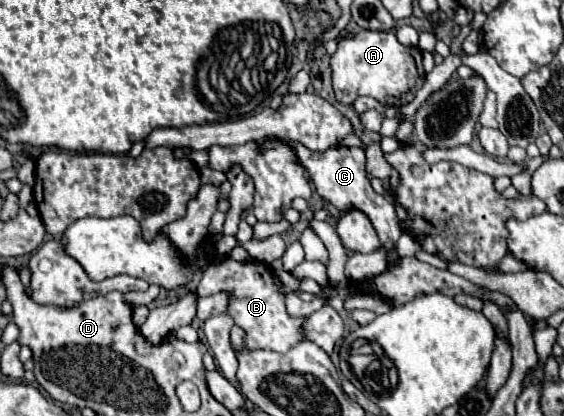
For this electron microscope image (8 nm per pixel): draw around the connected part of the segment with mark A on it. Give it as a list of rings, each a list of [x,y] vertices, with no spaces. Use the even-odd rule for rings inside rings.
[[[363,29],[353,37],[339,39],[337,51],[331,57],[331,81],[335,99],[343,105],[351,105],[357,97],[369,95],[377,101],[401,107],[413,99],[425,81],[421,49],[401,45],[393,31],[379,33]]]

